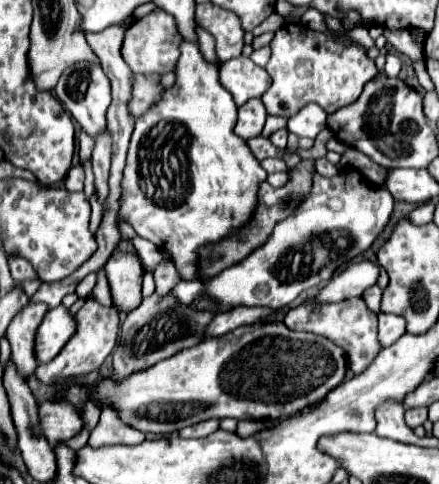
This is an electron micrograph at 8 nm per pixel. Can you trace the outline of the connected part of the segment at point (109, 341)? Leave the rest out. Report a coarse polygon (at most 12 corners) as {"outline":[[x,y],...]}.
{"outline":[[93,295],[77,331],[53,361],[43,385],[79,379],[103,365],[117,343],[119,315]]}

